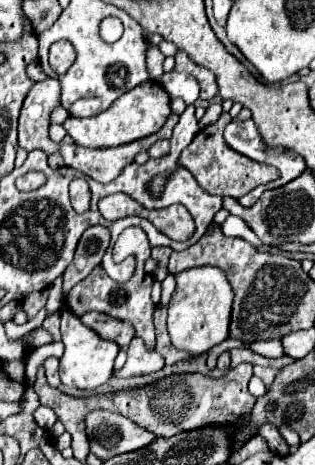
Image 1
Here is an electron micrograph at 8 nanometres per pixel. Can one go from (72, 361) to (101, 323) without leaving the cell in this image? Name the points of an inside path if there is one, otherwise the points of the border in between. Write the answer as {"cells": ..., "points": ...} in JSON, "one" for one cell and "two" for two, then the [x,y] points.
{"cells":"two","points":[[80,317],[80,321],[85,326],[97,332],[101,338],[117,343],[122,349]]}

